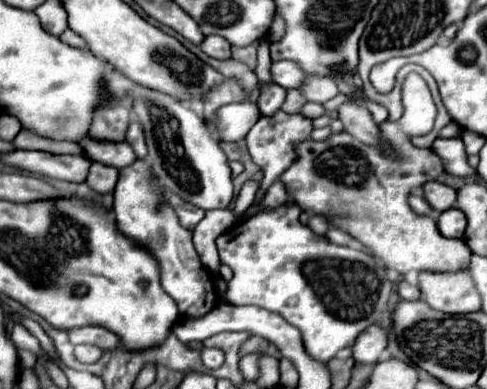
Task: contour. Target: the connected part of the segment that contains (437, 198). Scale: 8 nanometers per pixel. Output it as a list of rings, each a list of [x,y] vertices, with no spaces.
[[[437,180],[423,184],[423,196],[429,202],[429,206],[437,212],[453,208],[453,204],[457,200],[457,192],[453,188],[449,188],[447,184],[441,184]]]

